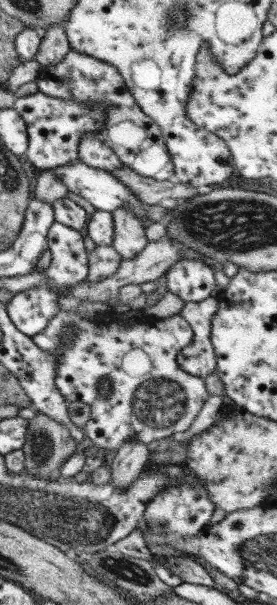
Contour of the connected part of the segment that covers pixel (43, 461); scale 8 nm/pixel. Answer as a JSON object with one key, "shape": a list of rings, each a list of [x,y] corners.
{"shape":[[[38,409],[33,410],[37,414],[29,419],[23,446],[25,469],[30,476],[58,480],[61,478],[60,466],[76,451],[77,441],[65,425]]]}

